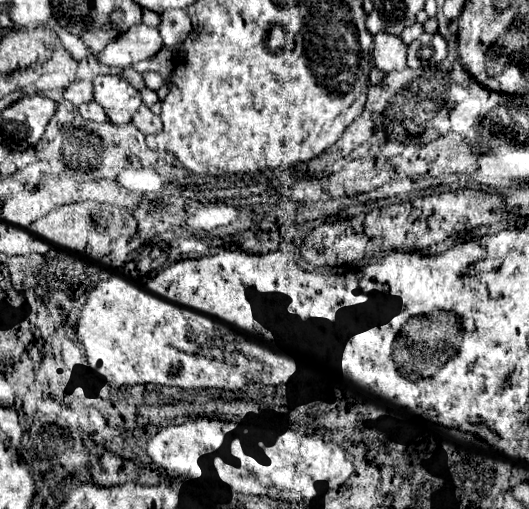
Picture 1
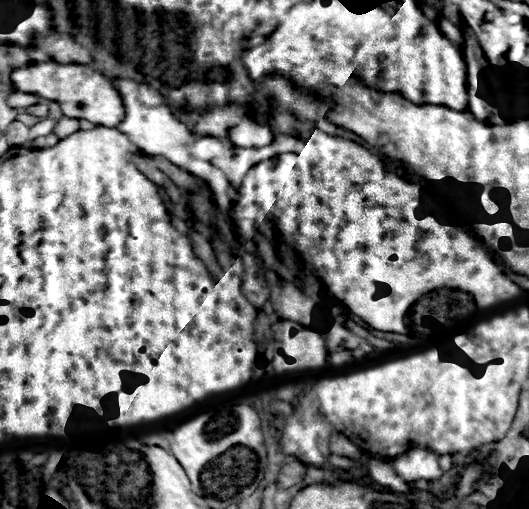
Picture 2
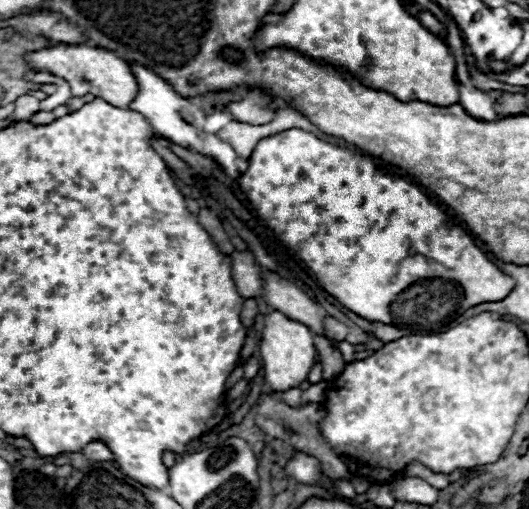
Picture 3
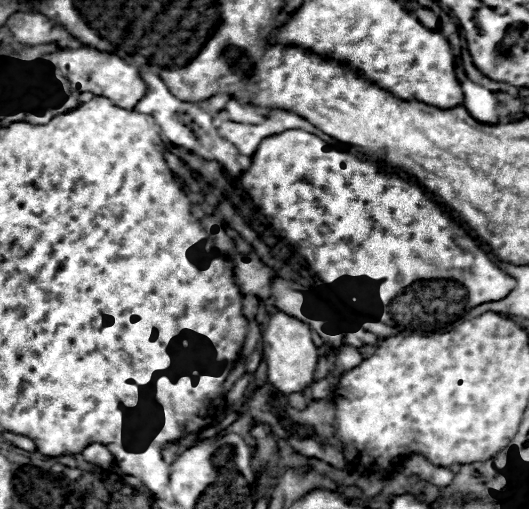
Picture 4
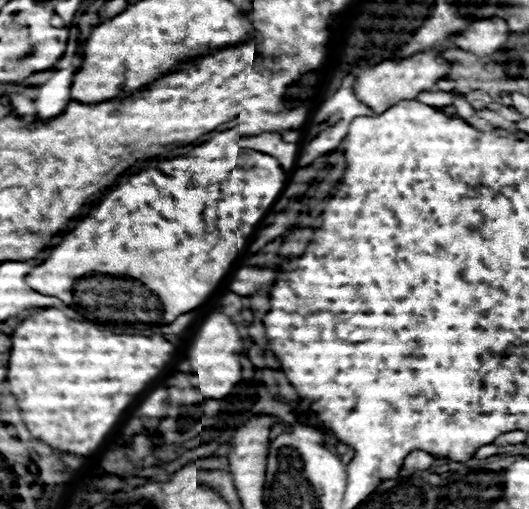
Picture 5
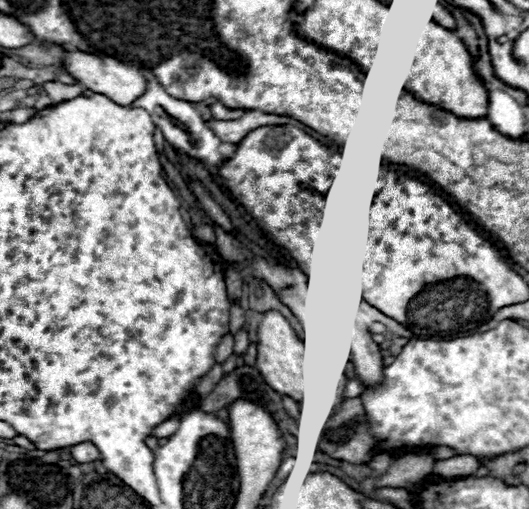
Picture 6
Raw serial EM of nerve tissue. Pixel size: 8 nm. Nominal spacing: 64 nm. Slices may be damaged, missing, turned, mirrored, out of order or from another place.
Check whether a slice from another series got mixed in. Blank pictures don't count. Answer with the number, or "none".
1

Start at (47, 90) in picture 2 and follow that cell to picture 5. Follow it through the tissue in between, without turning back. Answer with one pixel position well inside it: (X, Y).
(394, 81)

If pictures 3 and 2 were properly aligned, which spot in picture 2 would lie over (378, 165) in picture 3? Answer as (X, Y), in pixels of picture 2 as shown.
(391, 168)

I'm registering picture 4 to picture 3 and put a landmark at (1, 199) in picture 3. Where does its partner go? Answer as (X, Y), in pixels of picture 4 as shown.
(1, 199)

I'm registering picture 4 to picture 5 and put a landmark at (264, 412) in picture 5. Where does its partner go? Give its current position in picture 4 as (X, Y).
(249, 408)

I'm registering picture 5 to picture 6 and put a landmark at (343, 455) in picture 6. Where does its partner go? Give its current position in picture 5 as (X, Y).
(180, 433)

